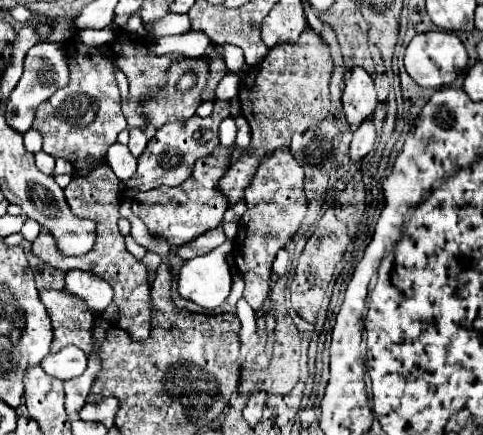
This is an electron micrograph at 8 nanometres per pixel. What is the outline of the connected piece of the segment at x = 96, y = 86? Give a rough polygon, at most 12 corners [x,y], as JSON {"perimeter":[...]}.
{"perimeter":[[76,37],[38,107],[44,153],[88,173],[126,129],[112,61]]}

